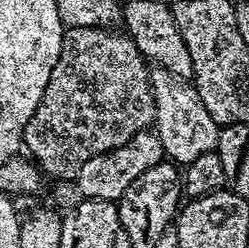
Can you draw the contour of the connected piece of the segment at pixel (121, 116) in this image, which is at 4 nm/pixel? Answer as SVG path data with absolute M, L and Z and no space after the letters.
M69 27L64 30L61 57L57 57L57 65L53 65L53 73L49 73L49 85L45 85L41 105L37 105L33 117L29 117L29 125L23 127L23 147L31 150L30 158L44 176L51 178L52 175L52 180L74 180L89 157L125 145L125 141L154 124L155 98L149 63L130 35L115 33L105 27Z

